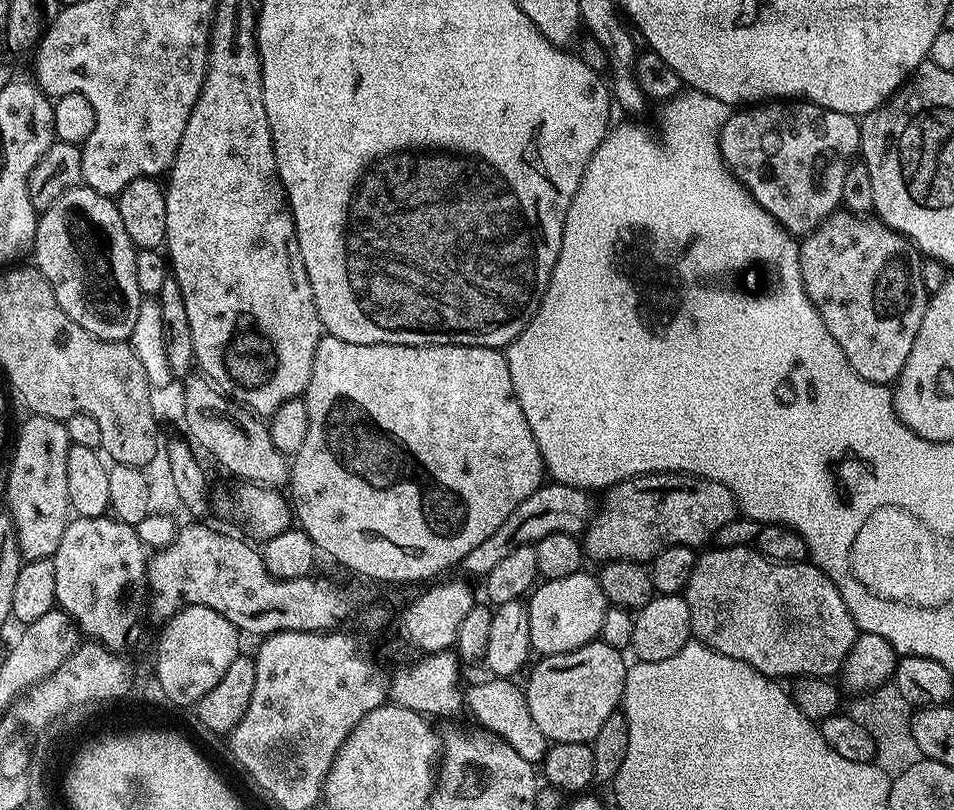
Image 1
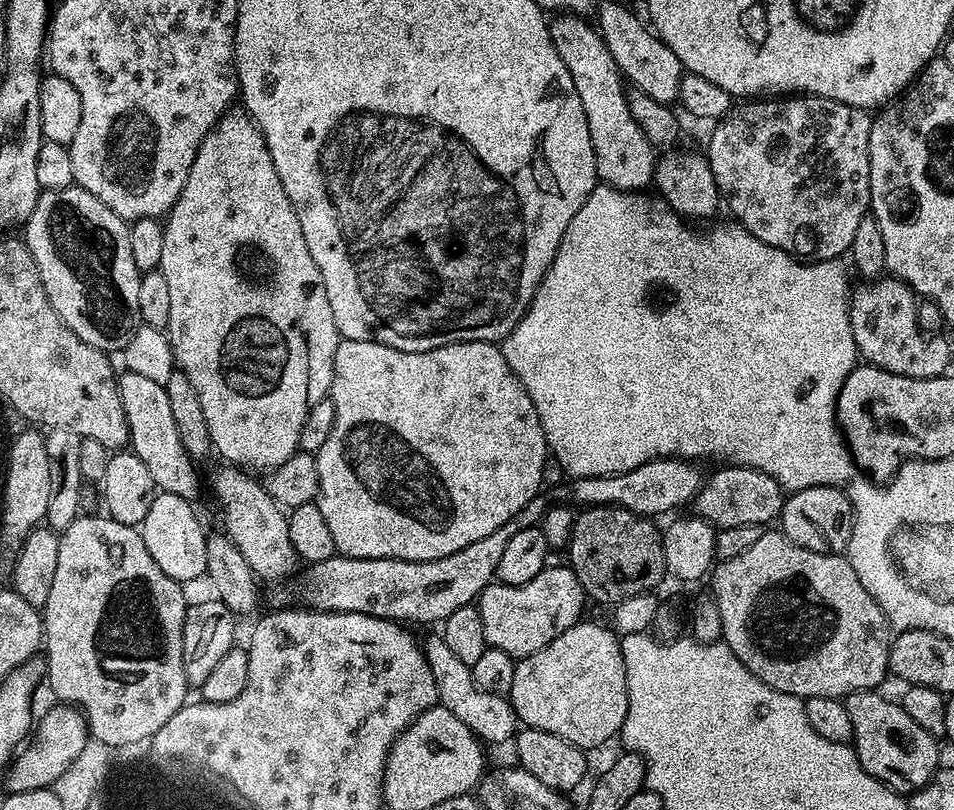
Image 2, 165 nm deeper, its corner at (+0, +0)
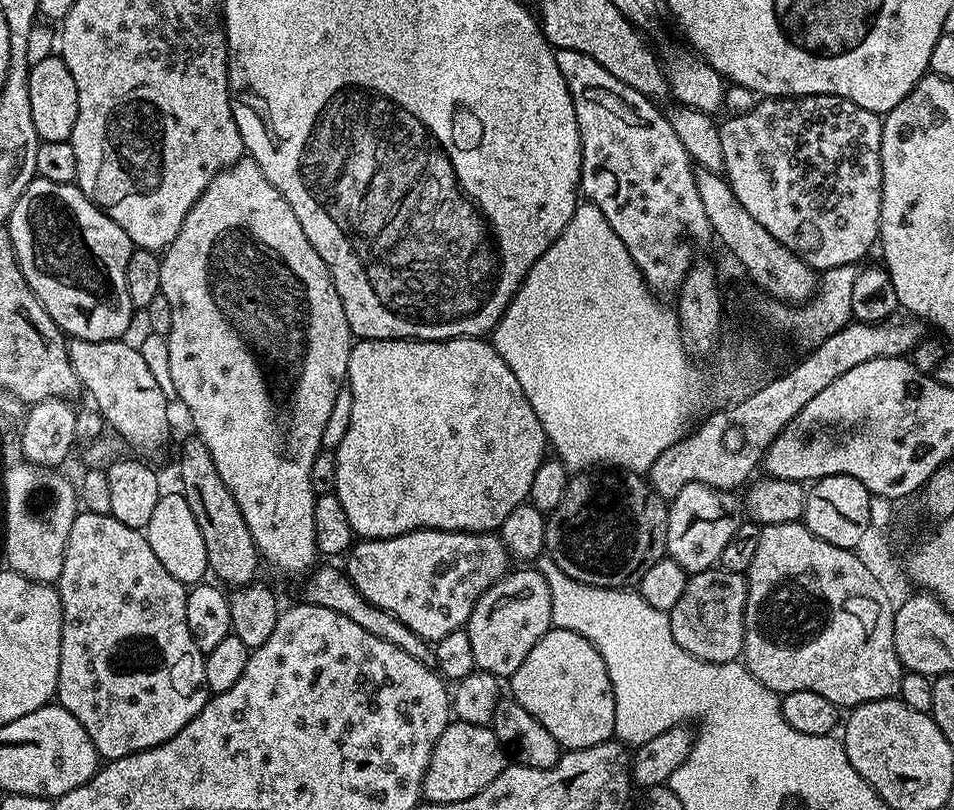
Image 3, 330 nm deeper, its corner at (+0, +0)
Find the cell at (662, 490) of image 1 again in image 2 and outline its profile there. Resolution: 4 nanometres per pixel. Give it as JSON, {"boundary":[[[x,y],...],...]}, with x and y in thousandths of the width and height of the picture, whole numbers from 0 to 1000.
{"boundary":[[[755,575],[746,589],[734,599],[734,607],[727,619],[729,636],[742,643],[747,652],[786,649],[787,647],[808,648],[818,636],[824,609],[817,595],[807,585],[799,585],[792,578]]]}

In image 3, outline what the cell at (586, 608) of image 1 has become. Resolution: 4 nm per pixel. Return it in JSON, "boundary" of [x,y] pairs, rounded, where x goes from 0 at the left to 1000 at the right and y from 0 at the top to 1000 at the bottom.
{"boundary":[[[561,700],[546,701],[549,701],[546,706],[534,705],[503,735],[488,772],[500,826],[521,837],[536,837],[539,827],[547,822],[547,812],[551,812],[551,807],[556,807],[556,802],[560,802],[562,794],[580,774],[577,723],[572,714],[568,714]]]}

